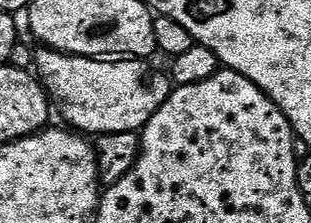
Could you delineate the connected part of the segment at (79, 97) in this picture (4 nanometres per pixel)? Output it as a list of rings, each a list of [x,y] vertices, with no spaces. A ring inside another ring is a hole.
[[[41,46],[33,53],[33,68],[52,107],[61,111],[64,123],[89,138],[120,132],[140,133],[151,122],[155,110],[167,102],[171,91],[170,77],[141,58],[72,56]]]

